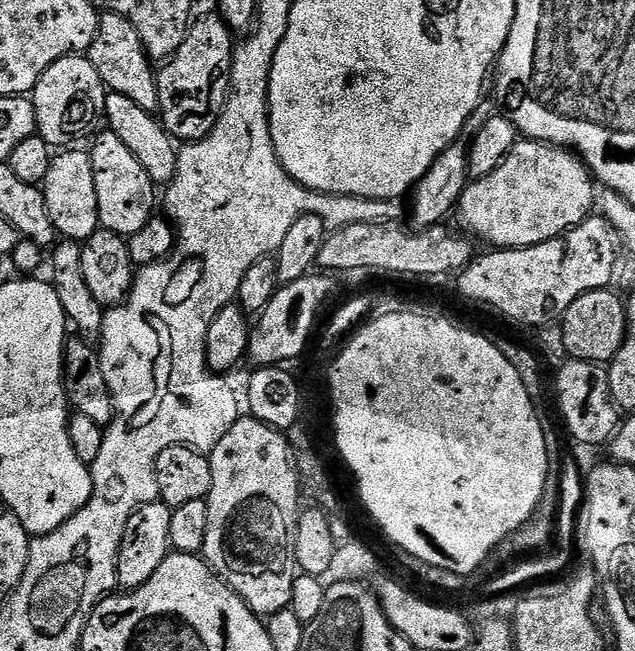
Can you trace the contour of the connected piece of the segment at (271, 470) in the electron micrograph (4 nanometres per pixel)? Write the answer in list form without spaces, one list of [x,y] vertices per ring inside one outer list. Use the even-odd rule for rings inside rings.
[[[241,418],[235,420],[228,427],[222,442],[218,442],[218,446],[214,446],[214,450],[210,453],[210,459],[212,461],[212,481],[206,497],[208,501],[208,521],[206,522],[203,559],[207,560],[212,571],[217,576],[221,576],[242,597],[250,611],[256,613],[261,618],[267,618],[274,615],[278,610],[291,605],[292,595],[294,594],[294,582],[298,575],[296,566],[296,523],[302,511],[302,503],[300,504],[300,500],[302,501],[302,489],[300,487],[300,478],[296,475],[292,449],[288,447],[288,437],[281,429],[271,428],[269,424],[264,424],[261,420]]]

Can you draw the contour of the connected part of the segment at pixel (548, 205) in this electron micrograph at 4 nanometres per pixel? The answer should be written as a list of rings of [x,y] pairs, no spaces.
[[[494,114],[486,126],[471,137],[468,174],[472,178],[484,177],[473,179],[460,195],[459,227],[469,237],[485,240],[496,250],[529,248],[547,240],[559,240],[587,220],[593,211],[594,177],[584,161],[559,144],[518,139],[515,126],[504,114]]]

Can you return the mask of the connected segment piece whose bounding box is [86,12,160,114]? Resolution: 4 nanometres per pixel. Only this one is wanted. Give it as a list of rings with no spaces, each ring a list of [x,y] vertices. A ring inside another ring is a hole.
[[[104,12],[98,22],[98,30],[94,34],[94,42],[86,53],[88,60],[98,70],[98,78],[108,92],[123,94],[131,98],[142,110],[159,113],[158,86],[153,61],[148,59],[148,52],[142,46],[142,38],[134,26],[122,14]]]

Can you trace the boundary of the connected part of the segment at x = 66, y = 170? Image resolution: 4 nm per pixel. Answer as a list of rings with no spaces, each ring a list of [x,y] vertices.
[[[70,148],[57,153],[42,185],[44,205],[50,214],[51,224],[63,239],[77,242],[88,240],[99,231],[97,191],[94,188],[93,162],[89,151]]]

